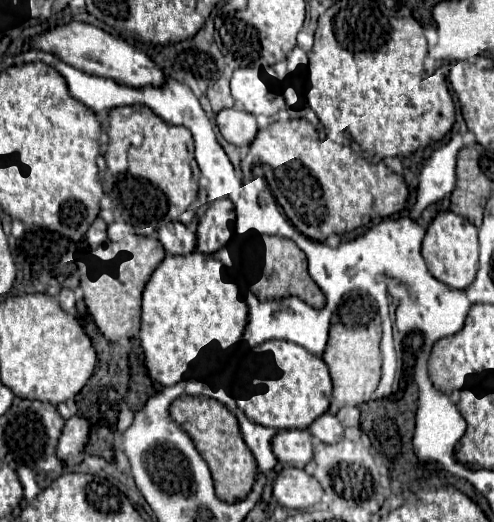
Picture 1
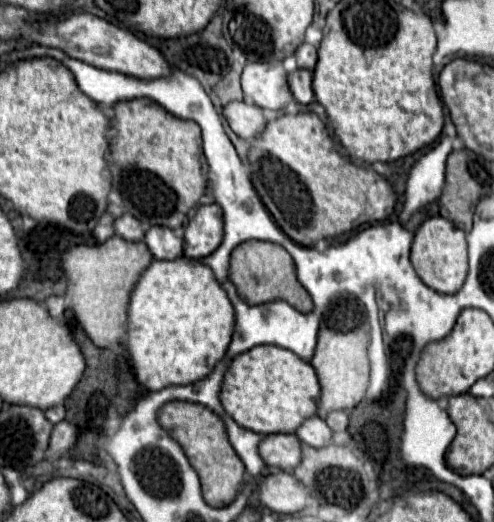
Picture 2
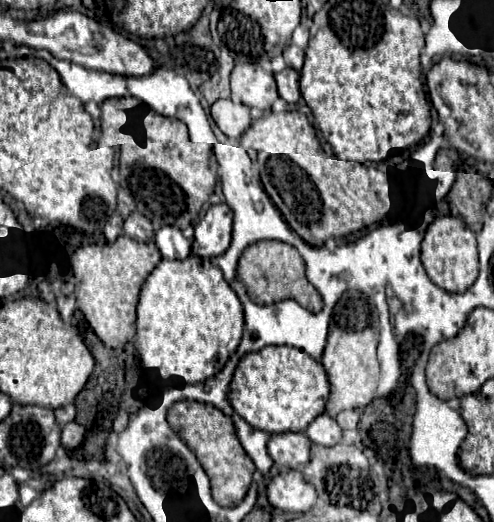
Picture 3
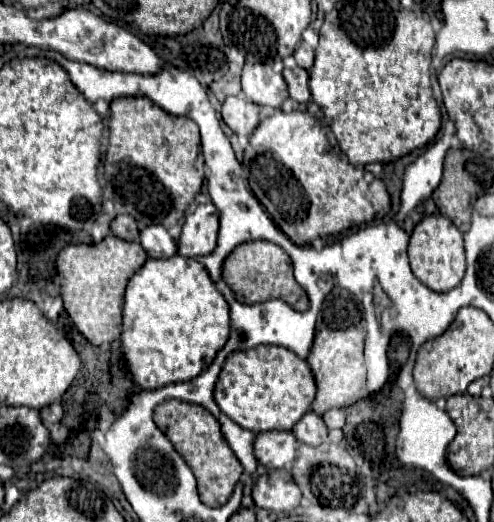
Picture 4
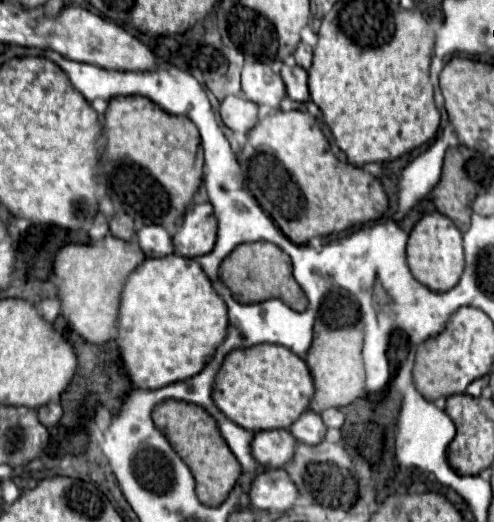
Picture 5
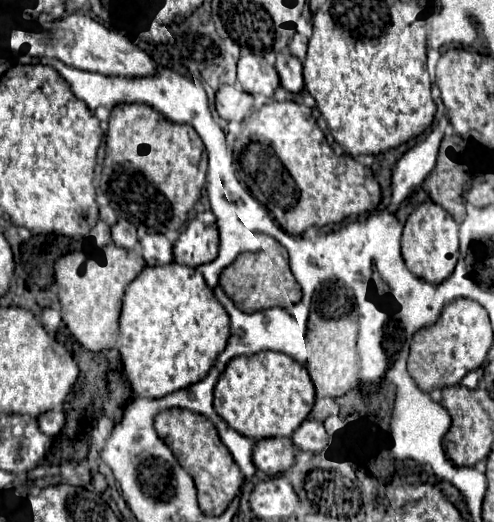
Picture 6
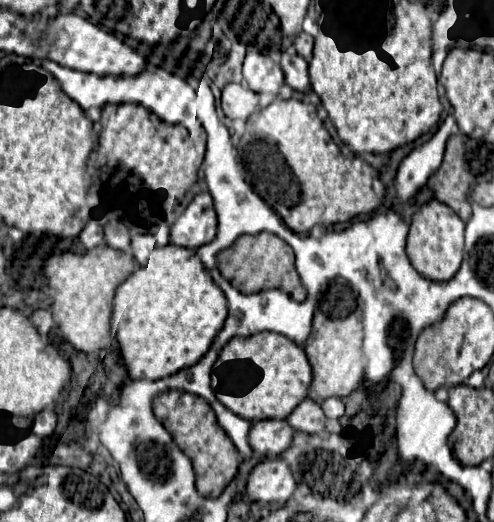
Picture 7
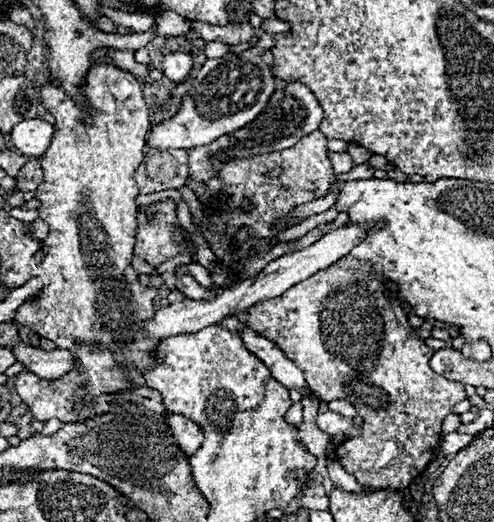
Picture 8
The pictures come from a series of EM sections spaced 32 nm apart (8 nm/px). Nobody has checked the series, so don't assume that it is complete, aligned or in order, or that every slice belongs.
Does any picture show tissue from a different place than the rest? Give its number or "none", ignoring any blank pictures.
8

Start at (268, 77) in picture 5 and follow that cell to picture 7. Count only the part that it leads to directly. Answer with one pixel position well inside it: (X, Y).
(260, 72)

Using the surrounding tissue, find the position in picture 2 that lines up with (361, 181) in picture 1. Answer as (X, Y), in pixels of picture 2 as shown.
(351, 186)

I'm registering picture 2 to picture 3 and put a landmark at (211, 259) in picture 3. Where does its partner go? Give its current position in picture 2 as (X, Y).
(200, 259)

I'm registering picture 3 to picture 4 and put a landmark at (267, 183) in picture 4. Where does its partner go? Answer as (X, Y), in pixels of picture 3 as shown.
(278, 183)

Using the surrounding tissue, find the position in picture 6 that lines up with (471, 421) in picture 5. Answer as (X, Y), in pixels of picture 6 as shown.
(467, 412)

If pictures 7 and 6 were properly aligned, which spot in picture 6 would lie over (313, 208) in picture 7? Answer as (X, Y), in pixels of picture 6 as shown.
(306, 208)

